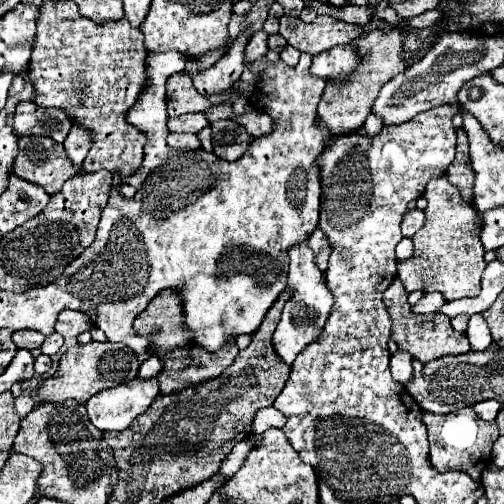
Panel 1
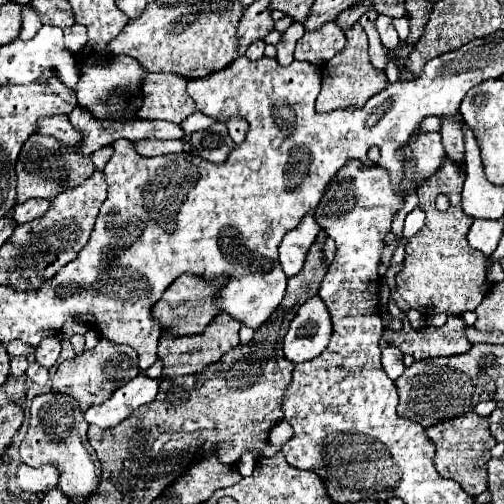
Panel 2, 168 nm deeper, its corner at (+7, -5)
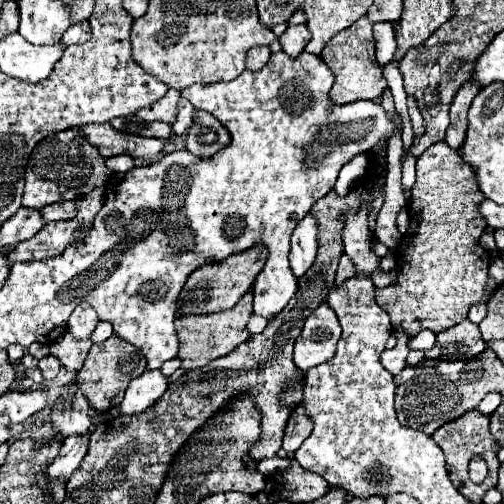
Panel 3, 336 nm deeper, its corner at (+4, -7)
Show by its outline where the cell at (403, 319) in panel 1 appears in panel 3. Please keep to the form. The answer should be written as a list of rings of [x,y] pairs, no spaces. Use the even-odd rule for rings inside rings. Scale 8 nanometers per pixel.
[[[464,319],[450,329],[436,335],[432,349],[424,351],[428,359],[446,359],[446,361],[464,361],[476,357],[486,349],[486,343],[480,335],[478,325]]]

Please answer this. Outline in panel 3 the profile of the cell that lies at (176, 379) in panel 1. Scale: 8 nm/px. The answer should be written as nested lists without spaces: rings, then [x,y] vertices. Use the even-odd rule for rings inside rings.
[[[248,291],[232,309],[222,311],[222,313],[212,313],[212,315],[188,315],[188,317],[180,317],[176,319],[176,335],[180,339],[180,351],[178,351],[178,359],[182,361],[180,369],[182,371],[190,371],[190,369],[198,369],[208,365],[210,361],[228,355],[230,351],[234,351],[240,343],[244,343],[250,333],[246,329],[246,323],[252,315],[252,293]]]

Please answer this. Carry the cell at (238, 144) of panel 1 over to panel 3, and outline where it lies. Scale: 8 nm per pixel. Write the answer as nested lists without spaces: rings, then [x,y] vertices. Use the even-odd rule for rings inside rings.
[[[194,111],[194,123],[186,135],[186,149],[198,157],[212,157],[230,143],[228,131],[206,111]]]

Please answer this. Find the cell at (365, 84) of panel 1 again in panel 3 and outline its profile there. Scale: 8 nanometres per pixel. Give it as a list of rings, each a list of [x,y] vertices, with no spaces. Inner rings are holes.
[[[362,17],[356,23],[352,23],[350,27],[346,27],[344,31],[336,33],[326,43],[320,57],[336,77],[336,81],[334,81],[334,85],[330,89],[330,101],[334,105],[354,103],[354,101],[360,101],[360,99],[376,101],[382,95],[382,91],[386,87],[386,79],[382,75],[382,67],[376,61],[376,55],[374,55],[372,21],[368,17]]]

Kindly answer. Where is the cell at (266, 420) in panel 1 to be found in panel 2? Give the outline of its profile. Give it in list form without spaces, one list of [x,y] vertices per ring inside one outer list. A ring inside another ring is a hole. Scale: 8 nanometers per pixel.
[[[281,421],[281,423],[277,423],[277,425],[273,427],[273,431],[271,431],[271,435],[269,435],[269,443],[273,443],[273,445],[283,445],[283,443],[287,443],[291,437],[293,437],[293,427],[291,427],[287,421]]]

